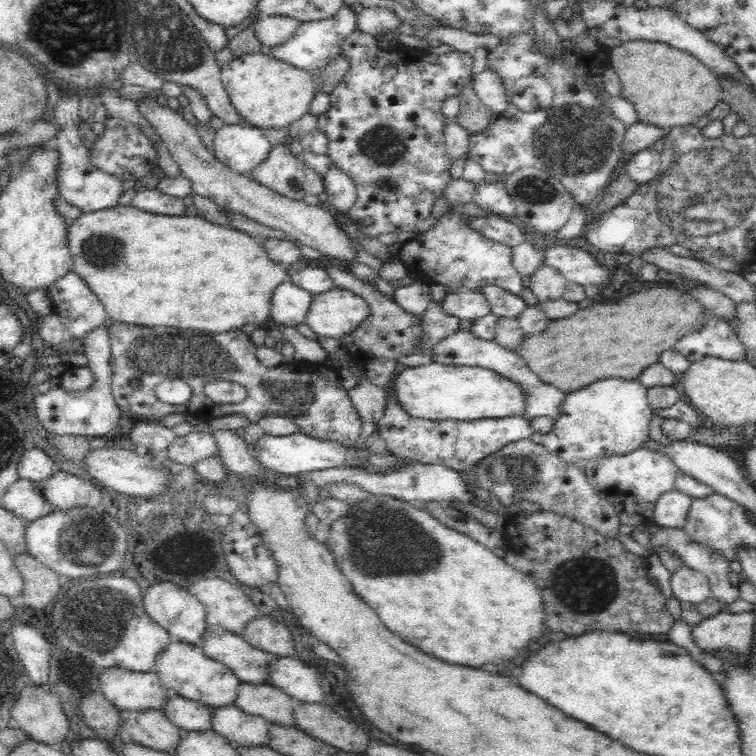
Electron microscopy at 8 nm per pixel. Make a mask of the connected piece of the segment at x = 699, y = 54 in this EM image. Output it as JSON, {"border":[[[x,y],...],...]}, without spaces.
{"border":[[[620,4],[616,14],[608,22],[605,22],[601,28],[606,36],[617,38],[622,43],[633,40],[658,41],[689,52],[702,62],[702,64],[705,64],[713,73],[715,72],[719,76],[725,74],[729,78],[737,78],[742,85],[746,85],[750,91],[753,91],[746,76],[738,71],[738,65],[722,49],[708,40],[700,31],[688,26],[676,12],[668,9],[668,7],[652,8],[647,6],[643,9],[636,9],[636,7],[627,7],[624,4]]]}

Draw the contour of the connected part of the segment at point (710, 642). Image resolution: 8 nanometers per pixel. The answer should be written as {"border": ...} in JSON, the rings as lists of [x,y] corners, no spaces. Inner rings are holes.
{"border":[[[726,610],[702,618],[698,624],[690,626],[690,631],[694,645],[702,653],[732,654],[747,665],[752,659],[754,627],[754,611],[733,614]]]}

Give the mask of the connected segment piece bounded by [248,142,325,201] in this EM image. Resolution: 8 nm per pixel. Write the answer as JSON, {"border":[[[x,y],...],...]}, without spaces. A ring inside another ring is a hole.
{"border":[[[287,142],[272,144],[268,156],[260,164],[256,164],[248,176],[292,200],[302,201],[307,196],[322,197],[325,192],[322,177],[314,173],[306,163],[298,160]]]}

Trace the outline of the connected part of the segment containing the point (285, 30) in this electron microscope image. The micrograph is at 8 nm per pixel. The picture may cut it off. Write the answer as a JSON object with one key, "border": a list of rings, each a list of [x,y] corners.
{"border":[[[270,15],[254,22],[252,27],[258,37],[258,43],[272,48],[286,42],[298,30],[301,23],[291,16]]]}

